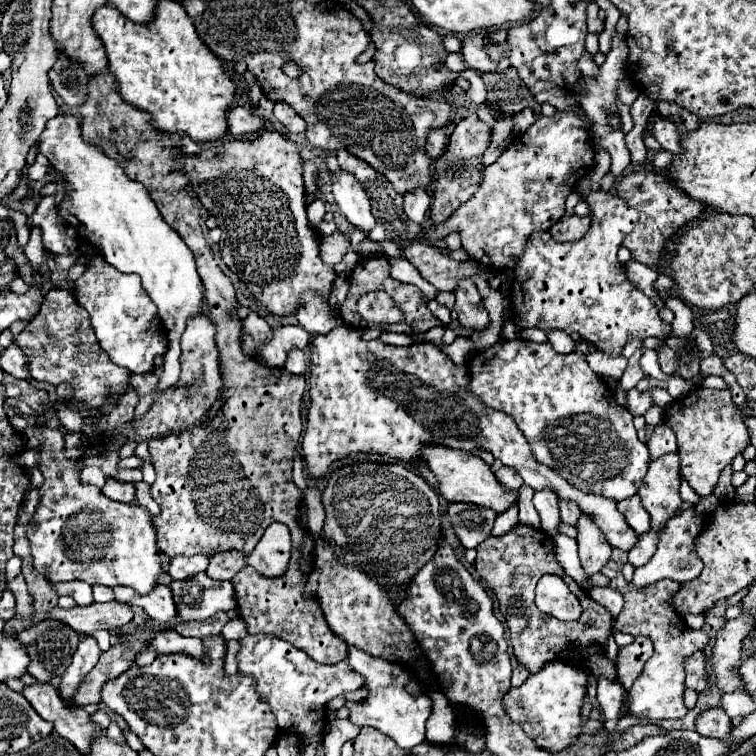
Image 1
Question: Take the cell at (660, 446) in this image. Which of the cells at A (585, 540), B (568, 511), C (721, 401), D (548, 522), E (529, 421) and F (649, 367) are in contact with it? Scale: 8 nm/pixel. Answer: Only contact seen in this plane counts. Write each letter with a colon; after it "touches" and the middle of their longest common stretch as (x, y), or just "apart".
A: apart
B: apart
C: touches (673, 433)
D: apart
E: touches (648, 451)
F: apart

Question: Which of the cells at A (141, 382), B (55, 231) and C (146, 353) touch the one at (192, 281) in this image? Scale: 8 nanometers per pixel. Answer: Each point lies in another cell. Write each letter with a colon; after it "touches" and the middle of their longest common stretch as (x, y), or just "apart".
A: touches (154, 389)
B: touches (75, 231)
C: touches (141, 285)

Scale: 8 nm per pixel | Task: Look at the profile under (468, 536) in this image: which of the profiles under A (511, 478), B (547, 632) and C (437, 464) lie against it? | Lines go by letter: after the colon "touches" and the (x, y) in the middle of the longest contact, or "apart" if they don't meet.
A: apart
B: touches (483, 541)
C: touches (475, 505)

